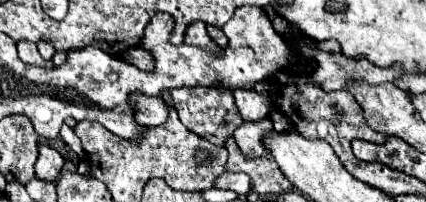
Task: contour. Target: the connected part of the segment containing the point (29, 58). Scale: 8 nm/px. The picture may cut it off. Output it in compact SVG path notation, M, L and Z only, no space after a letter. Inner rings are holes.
M20 41L18 43L18 55L24 63L28 65L38 65L38 67L52 67L50 61L44 61L38 53L38 47L36 43L26 43L26 41Z

